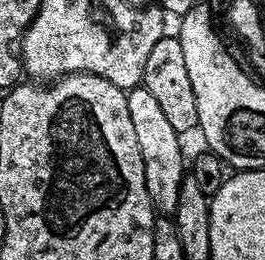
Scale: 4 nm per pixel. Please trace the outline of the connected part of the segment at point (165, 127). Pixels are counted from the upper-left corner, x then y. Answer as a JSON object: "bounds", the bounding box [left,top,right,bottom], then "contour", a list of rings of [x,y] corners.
{"bounds":[126,85,184,212],"contour":[[[144,85],[129,88],[126,100],[128,101],[128,111],[132,117],[132,125],[136,128],[136,139],[144,161],[150,199],[159,212],[177,212],[184,178],[184,172],[182,172],[183,140],[176,133],[176,129],[172,129],[170,122],[164,118],[164,112],[160,109],[156,97],[152,97],[152,93],[148,93],[148,89]]]}

